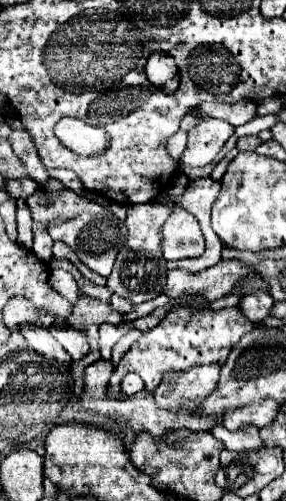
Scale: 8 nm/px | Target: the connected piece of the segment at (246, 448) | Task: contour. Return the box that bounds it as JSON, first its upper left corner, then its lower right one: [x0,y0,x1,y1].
[211,426,265,452]

